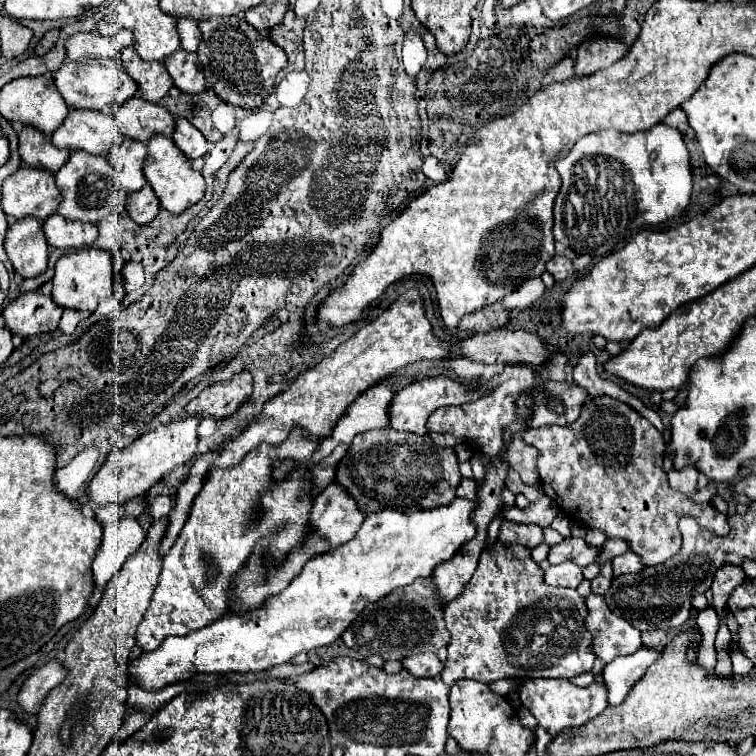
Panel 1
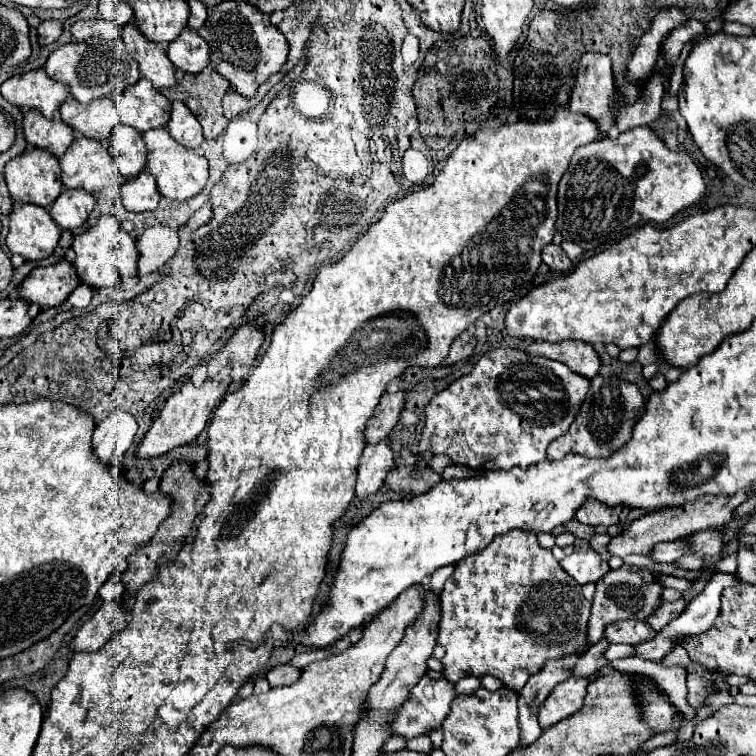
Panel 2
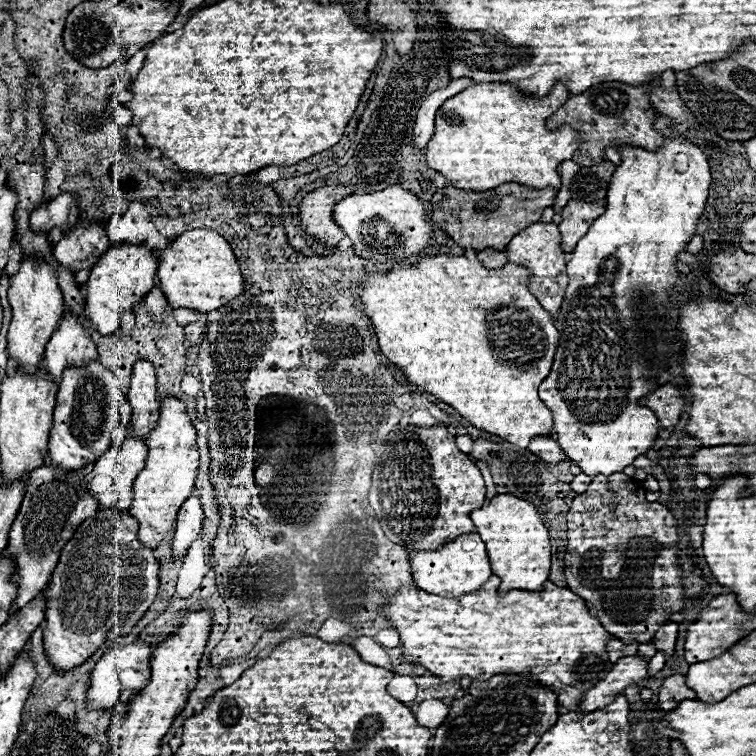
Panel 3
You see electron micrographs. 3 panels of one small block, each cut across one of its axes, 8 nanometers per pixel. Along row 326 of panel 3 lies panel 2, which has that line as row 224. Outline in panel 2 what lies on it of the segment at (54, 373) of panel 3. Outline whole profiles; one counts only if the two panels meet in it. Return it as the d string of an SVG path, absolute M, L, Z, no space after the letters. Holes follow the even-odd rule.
M64 190L52 204L50 216L60 228L74 230L88 220L94 204L94 196L86 190Z

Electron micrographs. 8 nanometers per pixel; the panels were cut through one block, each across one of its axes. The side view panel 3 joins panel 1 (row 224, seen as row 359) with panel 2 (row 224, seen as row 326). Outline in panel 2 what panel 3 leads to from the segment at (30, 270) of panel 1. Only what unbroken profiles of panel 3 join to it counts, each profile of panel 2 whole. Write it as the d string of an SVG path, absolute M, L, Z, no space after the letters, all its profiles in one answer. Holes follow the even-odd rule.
M22 204L10 214L10 230L6 236L6 246L12 254L20 254L24 260L48 258L58 246L60 228L52 216L36 206Z

